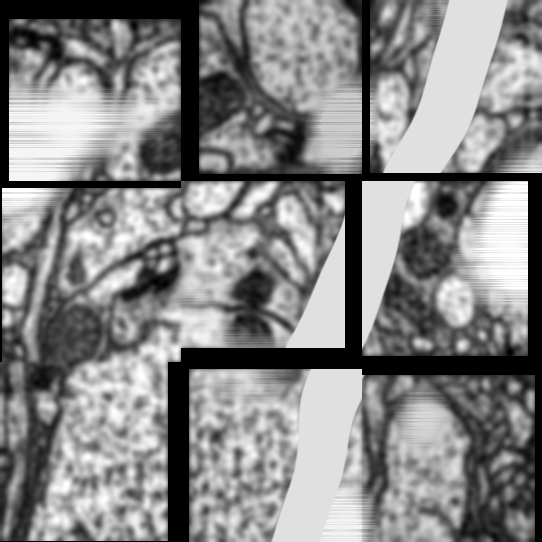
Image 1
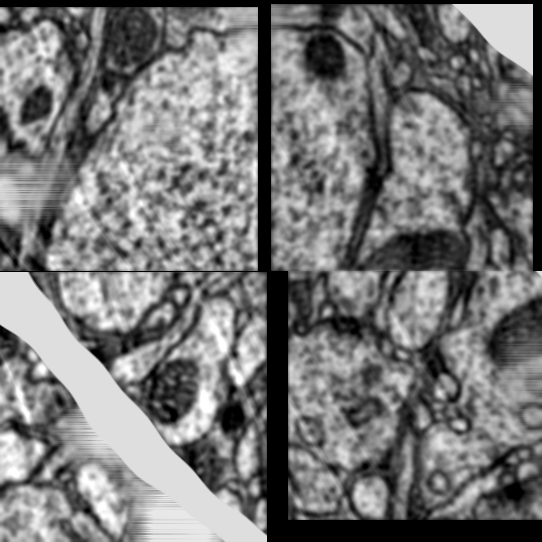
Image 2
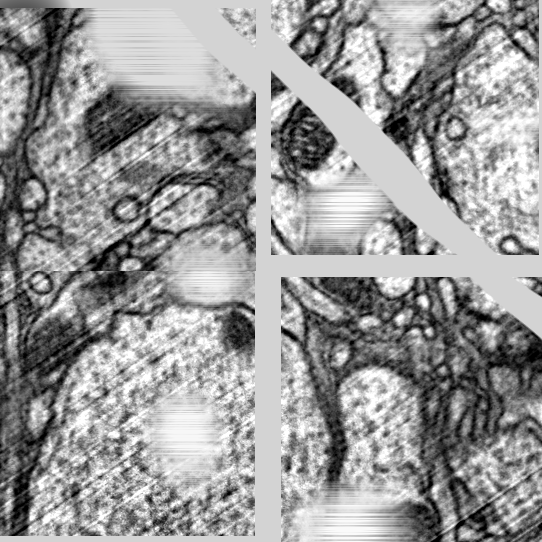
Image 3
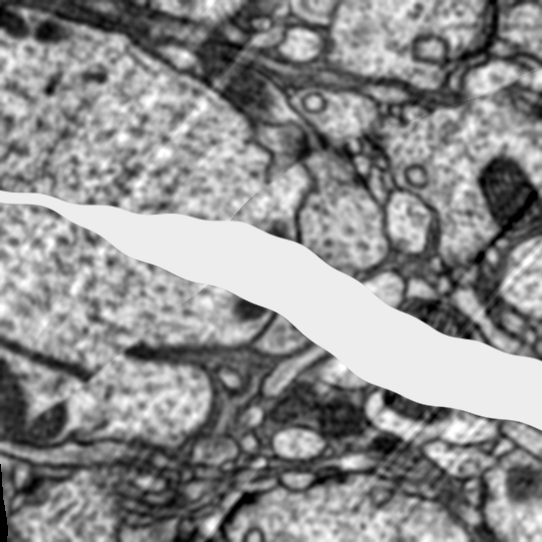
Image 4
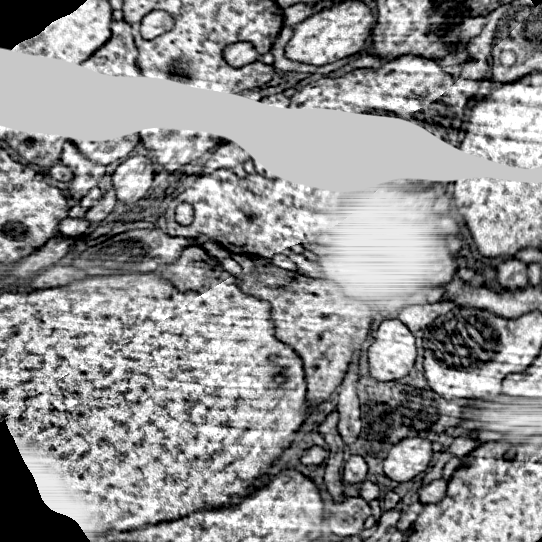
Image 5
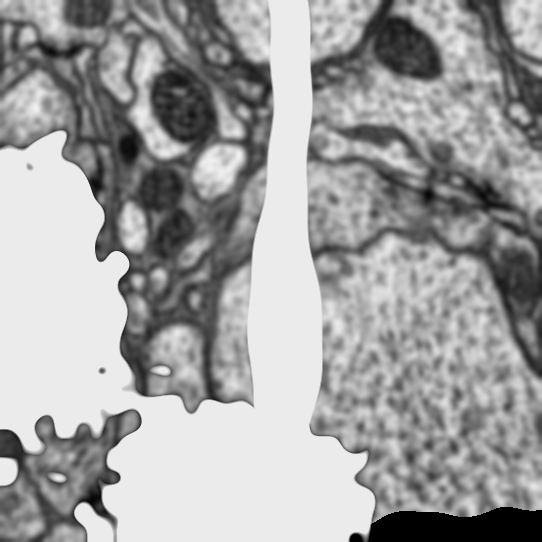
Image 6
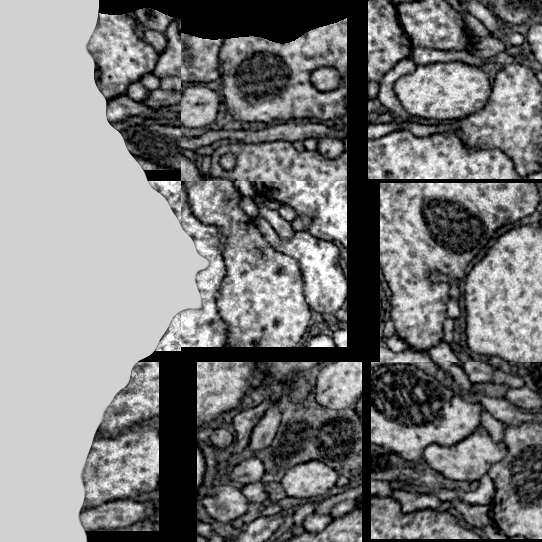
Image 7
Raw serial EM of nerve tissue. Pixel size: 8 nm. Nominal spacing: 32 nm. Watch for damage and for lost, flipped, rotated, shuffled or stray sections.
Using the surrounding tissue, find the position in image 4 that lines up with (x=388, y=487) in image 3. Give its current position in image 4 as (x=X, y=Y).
(x=88, y=400)

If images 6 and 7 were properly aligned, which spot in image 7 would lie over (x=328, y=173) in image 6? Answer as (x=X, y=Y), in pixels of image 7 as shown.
(x=291, y=300)

